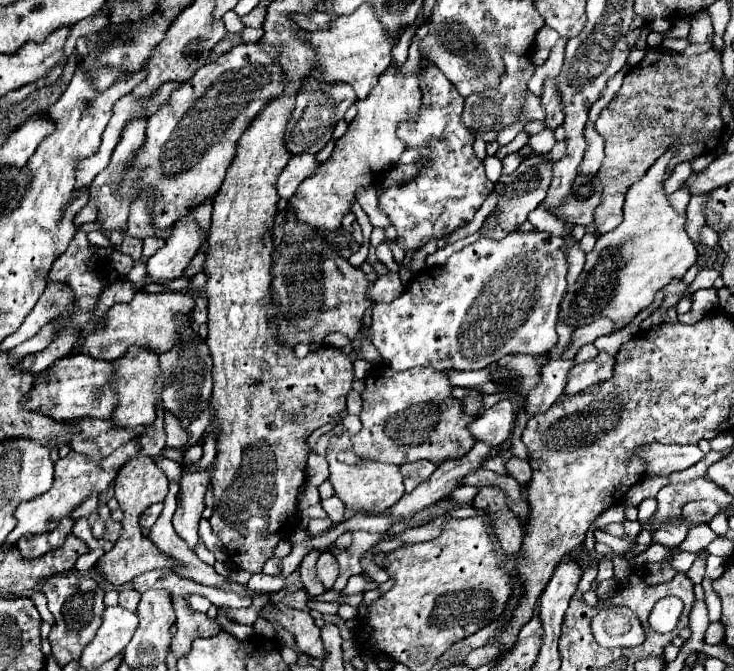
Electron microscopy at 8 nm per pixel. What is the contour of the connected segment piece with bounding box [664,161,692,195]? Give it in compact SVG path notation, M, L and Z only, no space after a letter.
M686 161L678 164L668 179L665 180L665 192L667 195L674 193L683 187L683 184L692 173L691 161Z

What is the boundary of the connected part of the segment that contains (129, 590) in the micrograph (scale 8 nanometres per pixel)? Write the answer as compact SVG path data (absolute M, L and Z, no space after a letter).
M125 587L125 589L121 589L121 593L119 593L119 605L121 607L127 607L129 611L137 611L137 603L139 603L139 593L135 593L133 591L133 587Z

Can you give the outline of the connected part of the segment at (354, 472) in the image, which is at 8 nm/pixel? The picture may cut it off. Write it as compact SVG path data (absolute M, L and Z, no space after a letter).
M347 429L343 433L333 435L327 447L327 461L329 461L329 481L333 483L335 495L345 503L351 511L369 511L369 513L383 513L385 509L393 507L403 497L403 475L399 473L399 465L379 463L375 459L359 459L359 463L343 463L337 459L339 451L351 451L351 435Z

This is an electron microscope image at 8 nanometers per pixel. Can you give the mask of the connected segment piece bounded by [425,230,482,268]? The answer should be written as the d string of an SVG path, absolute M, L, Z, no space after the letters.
M481 230L474 233L472 236L469 235L466 238L460 239L452 244L439 248L435 253L429 255L426 258L426 265L428 268L443 265L447 259L455 252L460 251L463 247L470 245L477 241L481 237Z

